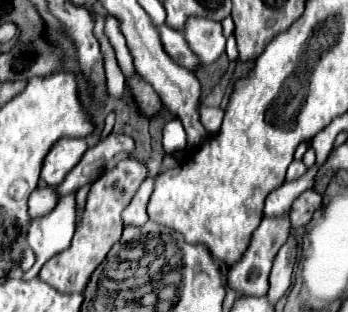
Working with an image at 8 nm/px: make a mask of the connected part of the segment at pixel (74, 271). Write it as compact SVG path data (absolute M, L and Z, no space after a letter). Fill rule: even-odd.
M136 158L120 160L112 170L106 170L104 176L98 178L90 188L90 194L86 198L86 206L76 226L70 248L52 256L42 266L38 278L42 278L44 282L48 282L50 286L54 286L58 292L64 292L64 294L84 292L86 288L84 284L94 272L94 268L98 268L98 264L106 258L110 248L118 242L118 236L122 236L122 216L120 214L126 208L126 204L130 204L134 192L146 180L146 176L148 176L146 164Z

